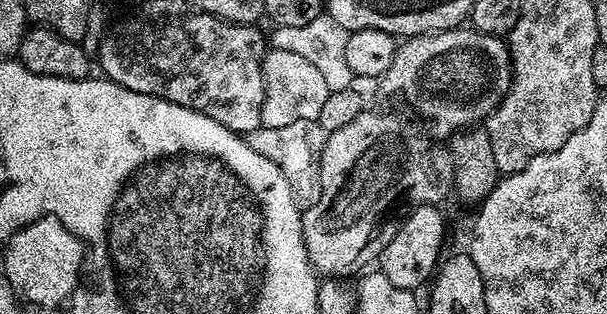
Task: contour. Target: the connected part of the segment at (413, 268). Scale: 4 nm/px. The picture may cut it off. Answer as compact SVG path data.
M425 202L419 203L406 216L406 221L394 232L394 237L382 248L377 267L392 282L392 286L418 290L422 283L435 275L443 255L442 242L446 238L446 220L442 208Z

